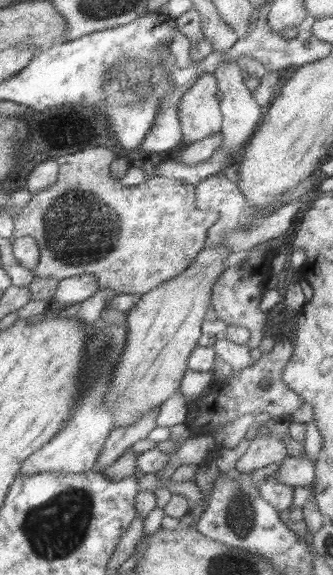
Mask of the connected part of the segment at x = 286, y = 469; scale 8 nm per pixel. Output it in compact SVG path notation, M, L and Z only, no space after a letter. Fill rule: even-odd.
M305 453L297 457L285 457L275 472L263 476L258 482L265 479L273 479L273 481L294 487L312 485L314 481L314 463Z

